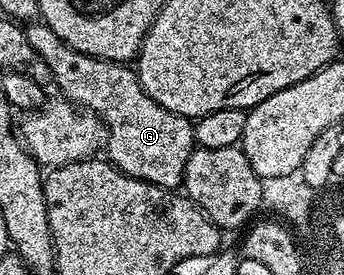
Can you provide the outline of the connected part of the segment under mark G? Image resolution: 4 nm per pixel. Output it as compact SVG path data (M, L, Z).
M32 21L24 27L26 41L30 41L33 49L38 49L42 61L50 65L52 83L59 94L68 102L93 111L104 123L106 132L106 158L108 162L135 179L153 183L165 189L176 189L184 182L186 161L190 161L190 153L194 150L194 123L184 115L170 113L170 109L162 109L146 89L142 89L140 79L128 63L115 63L109 59L99 59L93 55L82 53L62 41L54 29L50 29L43 21Z

